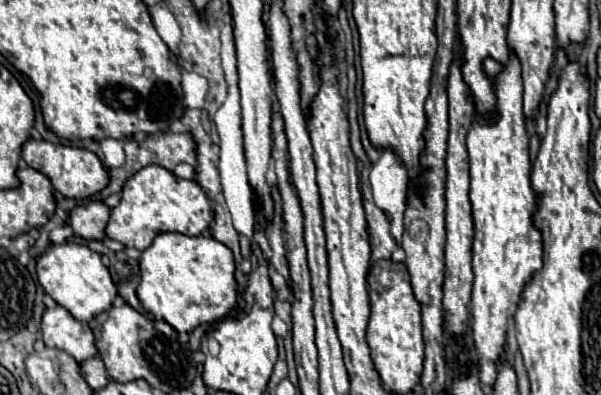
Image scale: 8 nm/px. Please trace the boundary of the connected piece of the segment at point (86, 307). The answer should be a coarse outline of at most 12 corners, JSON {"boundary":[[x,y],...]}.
{"boundary":[[49,245],[37,279],[75,319],[91,321],[117,297],[101,257]]}

